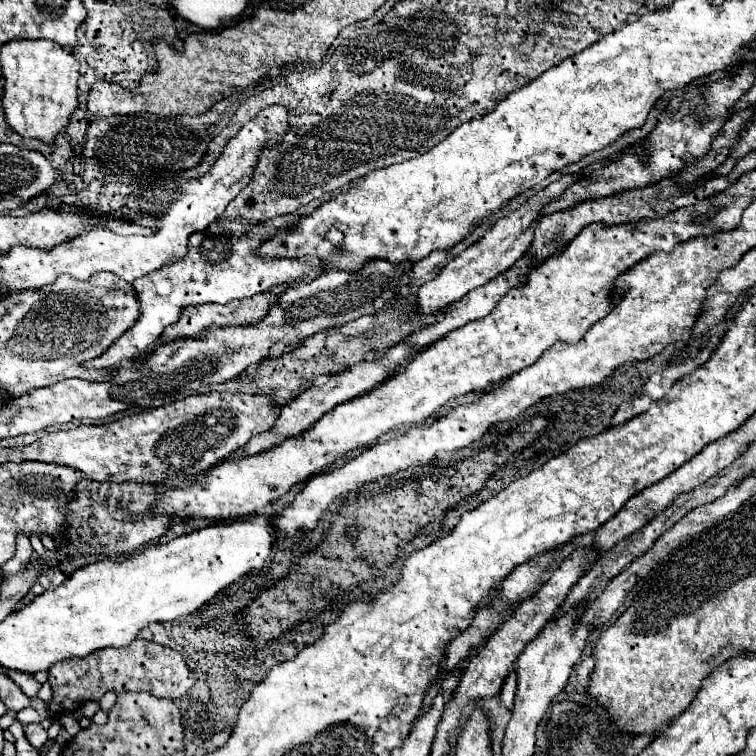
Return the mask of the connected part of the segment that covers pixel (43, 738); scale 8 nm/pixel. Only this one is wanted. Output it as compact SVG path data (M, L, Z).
M39 722L25 724L25 736L35 748L41 748L47 742L47 730Z

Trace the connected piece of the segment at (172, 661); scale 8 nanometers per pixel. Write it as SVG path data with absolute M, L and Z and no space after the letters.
M137 638L125 648L103 648L95 650L87 658L71 658L57 662L51 666L47 682L53 690L53 700L47 704L47 708L55 714L63 714L65 710L77 710L83 700L99 700L107 690L115 690L117 694L151 692L153 696L175 700L187 694L187 690L195 682L195 674L189 670L179 652Z

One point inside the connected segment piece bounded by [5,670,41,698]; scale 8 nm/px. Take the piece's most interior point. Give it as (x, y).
(26, 682)

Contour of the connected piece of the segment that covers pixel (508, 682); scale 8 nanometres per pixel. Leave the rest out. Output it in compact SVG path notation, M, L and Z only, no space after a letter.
M509 672L509 676L505 678L503 686L501 686L501 692L499 692L499 702L501 706L509 708L513 706L513 696L515 696L515 686L517 686L517 680L515 680L515 672Z

